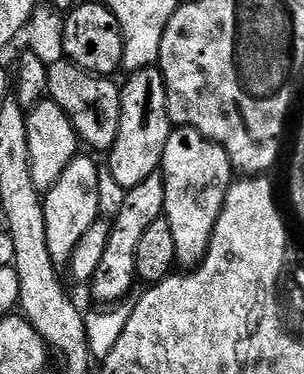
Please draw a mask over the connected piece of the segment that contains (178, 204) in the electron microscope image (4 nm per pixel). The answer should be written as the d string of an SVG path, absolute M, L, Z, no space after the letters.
M176 127L163 150L161 171L166 185L164 215L171 225L176 262L182 267L197 266L208 252L214 225L234 181L232 162L221 146L209 141L193 127Z

